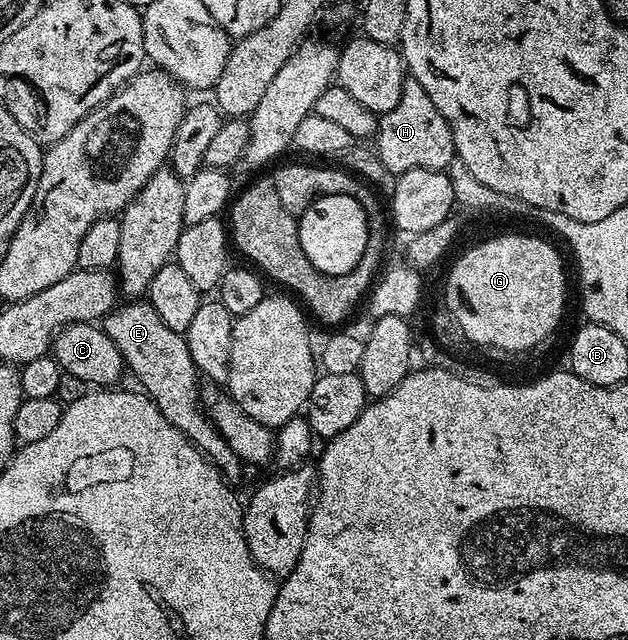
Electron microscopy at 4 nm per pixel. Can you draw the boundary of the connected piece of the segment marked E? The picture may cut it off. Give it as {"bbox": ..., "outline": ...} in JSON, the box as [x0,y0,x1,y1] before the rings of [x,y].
{"bbox":[103,301,243,481],"outline":[[[125,301],[109,312],[103,320],[103,329],[111,341],[115,341],[115,349],[125,358],[125,366],[130,372],[137,374],[140,390],[148,395],[153,403],[196,445],[197,450],[215,464],[226,480],[234,481],[241,475],[243,464],[241,458],[227,445],[227,441],[219,433],[219,429],[209,420],[201,402],[201,387],[197,366],[191,361],[191,353],[187,349],[187,341],[182,332],[163,325],[163,317],[155,313],[148,301]]]}

